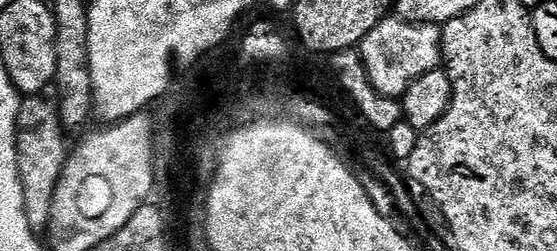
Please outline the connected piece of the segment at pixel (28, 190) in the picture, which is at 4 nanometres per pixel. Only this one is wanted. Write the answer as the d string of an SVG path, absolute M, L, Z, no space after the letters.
M44 96L29 97L21 105L18 127L20 179L24 181L24 196L29 201L29 213L37 219L49 217L52 191L70 158L68 142L64 139L65 123L61 122L57 107L53 103L51 106L46 99Z

